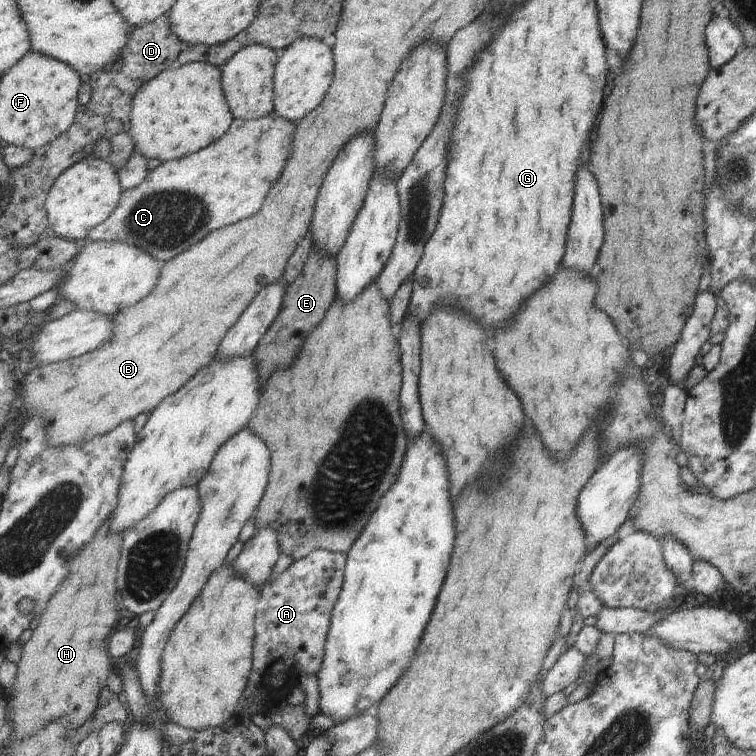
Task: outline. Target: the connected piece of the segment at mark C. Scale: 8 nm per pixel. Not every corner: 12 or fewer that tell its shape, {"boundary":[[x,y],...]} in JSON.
{"boundary":[[235,119],[161,163],[89,241],[167,262],[257,214],[295,124]]}

